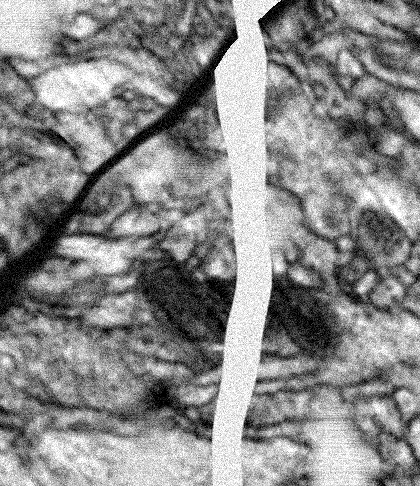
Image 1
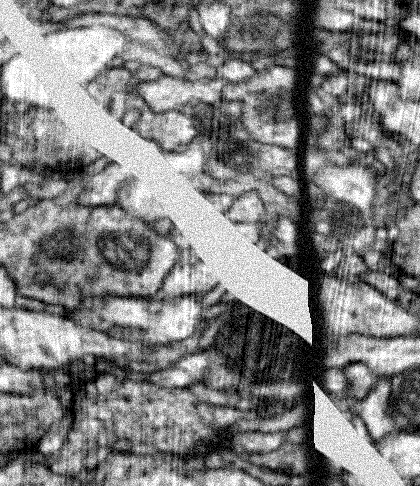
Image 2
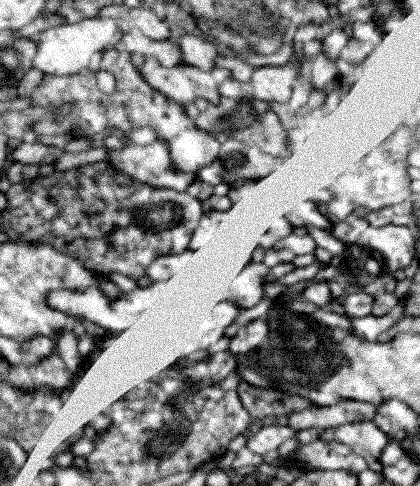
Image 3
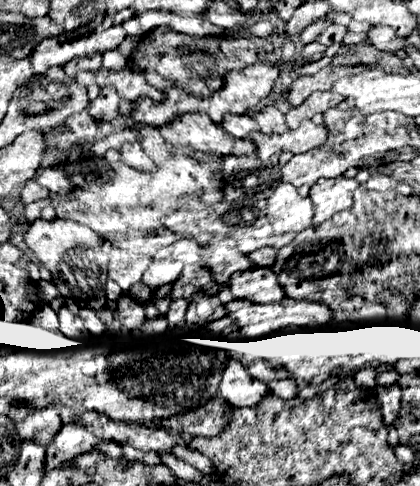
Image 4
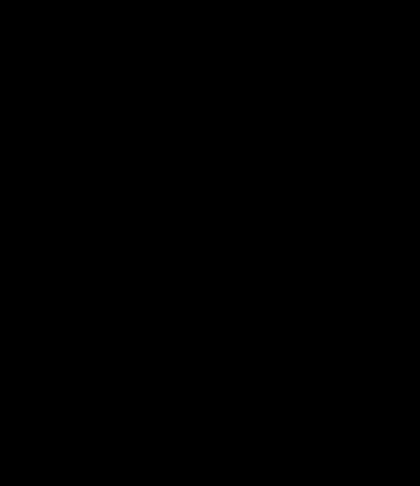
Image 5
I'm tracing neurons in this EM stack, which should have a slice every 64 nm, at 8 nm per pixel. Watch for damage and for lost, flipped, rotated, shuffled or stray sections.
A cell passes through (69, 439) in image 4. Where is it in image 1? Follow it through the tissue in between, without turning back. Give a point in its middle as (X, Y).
(382, 409)

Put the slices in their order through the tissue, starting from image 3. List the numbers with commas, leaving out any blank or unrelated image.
3, 4, 1, 2

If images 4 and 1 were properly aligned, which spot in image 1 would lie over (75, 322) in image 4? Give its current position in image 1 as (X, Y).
(386, 289)

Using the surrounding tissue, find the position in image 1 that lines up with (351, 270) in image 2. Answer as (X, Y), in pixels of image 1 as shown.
(386, 293)

